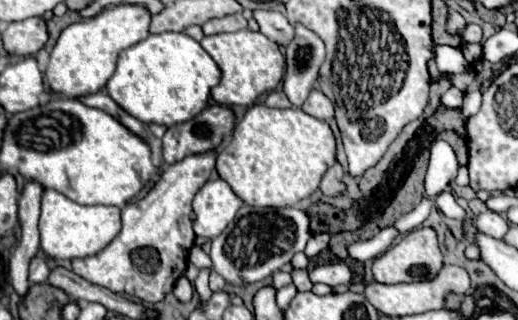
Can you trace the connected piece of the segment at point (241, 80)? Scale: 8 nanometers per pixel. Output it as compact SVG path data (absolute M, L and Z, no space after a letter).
M239 30L233 34L205 36L201 40L201 46L207 50L207 54L217 62L217 66L223 72L221 82L211 90L211 96L217 104L253 106L263 92L275 90L277 84L283 80L285 56L279 52L279 46L261 32Z

